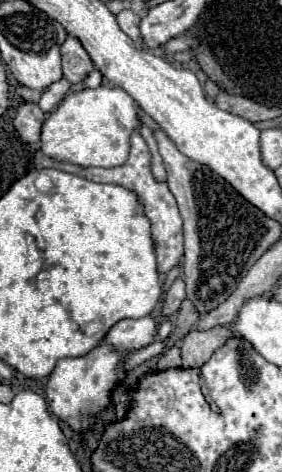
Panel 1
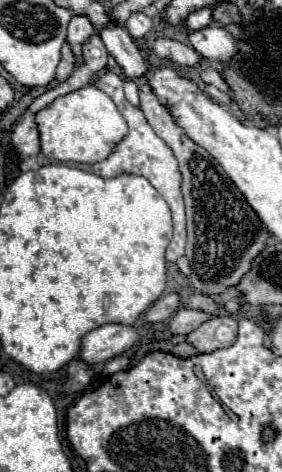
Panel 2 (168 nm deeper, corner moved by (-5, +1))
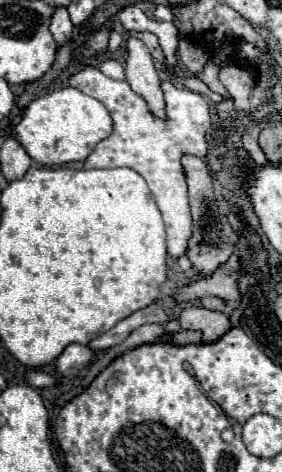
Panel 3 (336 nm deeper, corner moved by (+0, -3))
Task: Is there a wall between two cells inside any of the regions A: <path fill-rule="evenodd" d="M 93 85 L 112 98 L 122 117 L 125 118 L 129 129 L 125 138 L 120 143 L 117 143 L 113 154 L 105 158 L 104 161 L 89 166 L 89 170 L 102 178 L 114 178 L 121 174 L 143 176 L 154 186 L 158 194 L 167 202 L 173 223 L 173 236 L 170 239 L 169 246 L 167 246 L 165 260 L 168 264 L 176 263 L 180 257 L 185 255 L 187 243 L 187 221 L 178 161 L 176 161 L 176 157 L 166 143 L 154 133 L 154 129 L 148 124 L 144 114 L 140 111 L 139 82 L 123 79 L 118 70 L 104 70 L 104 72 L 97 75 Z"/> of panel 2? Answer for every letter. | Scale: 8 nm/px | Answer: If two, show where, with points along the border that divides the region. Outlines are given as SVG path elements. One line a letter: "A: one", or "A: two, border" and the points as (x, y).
A: two, border (123, 79), (122, 91), (124, 96), (132, 105), (138, 107)

